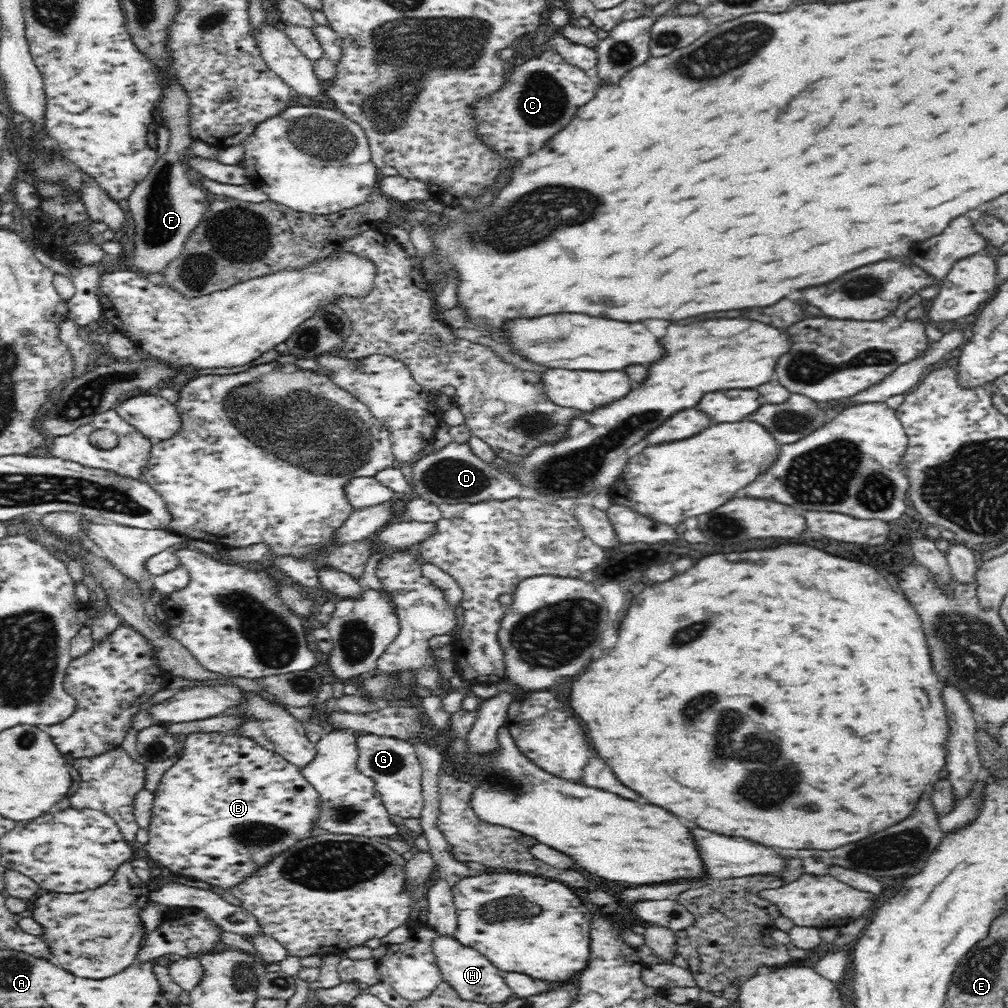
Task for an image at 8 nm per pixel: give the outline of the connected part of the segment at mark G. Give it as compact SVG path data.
M363 733L359 738L357 769L375 782L375 791L390 816L420 818L424 804L422 767L412 743L389 736Z

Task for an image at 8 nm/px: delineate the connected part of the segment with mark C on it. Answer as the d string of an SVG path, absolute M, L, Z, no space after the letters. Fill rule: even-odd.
M547 50L518 66L509 65L504 88L488 101L481 101L476 108L481 122L478 130L502 158L526 158L566 126L576 108L596 94L597 87L584 70L566 62L556 51Z

